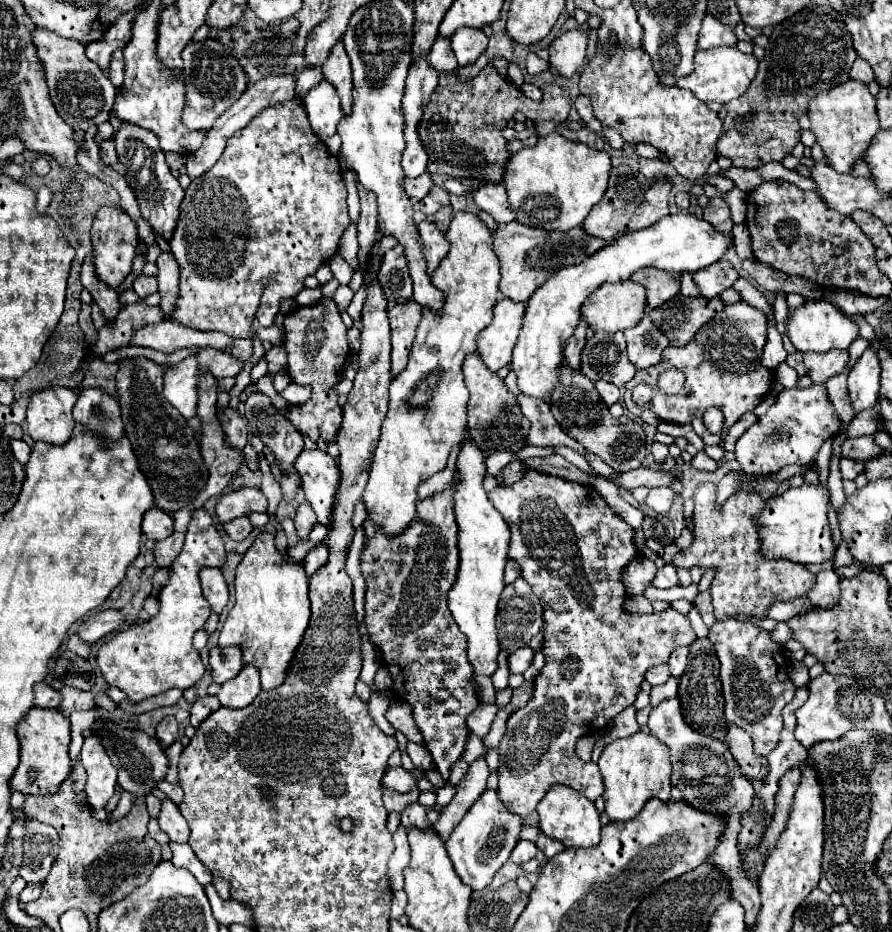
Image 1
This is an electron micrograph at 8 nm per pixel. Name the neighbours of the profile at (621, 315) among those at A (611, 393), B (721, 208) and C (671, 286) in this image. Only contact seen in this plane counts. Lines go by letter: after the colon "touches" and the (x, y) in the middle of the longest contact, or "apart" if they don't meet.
A: apart
B: apart
C: touches (644, 289)

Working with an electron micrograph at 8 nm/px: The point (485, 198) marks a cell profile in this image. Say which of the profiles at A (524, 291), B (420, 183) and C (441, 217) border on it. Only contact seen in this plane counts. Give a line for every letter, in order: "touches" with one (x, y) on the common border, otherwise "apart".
A: touches (507, 222)
B: apart
C: apart

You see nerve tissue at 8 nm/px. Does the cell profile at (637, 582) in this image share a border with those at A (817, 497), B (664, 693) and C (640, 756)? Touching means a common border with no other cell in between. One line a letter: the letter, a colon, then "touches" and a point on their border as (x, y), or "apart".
A: apart
B: apart
C: apart

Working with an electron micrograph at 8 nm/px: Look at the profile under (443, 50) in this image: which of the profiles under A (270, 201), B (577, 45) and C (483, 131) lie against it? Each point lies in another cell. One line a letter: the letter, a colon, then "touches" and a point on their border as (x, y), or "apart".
A: apart
B: apart
C: touches (448, 71)

